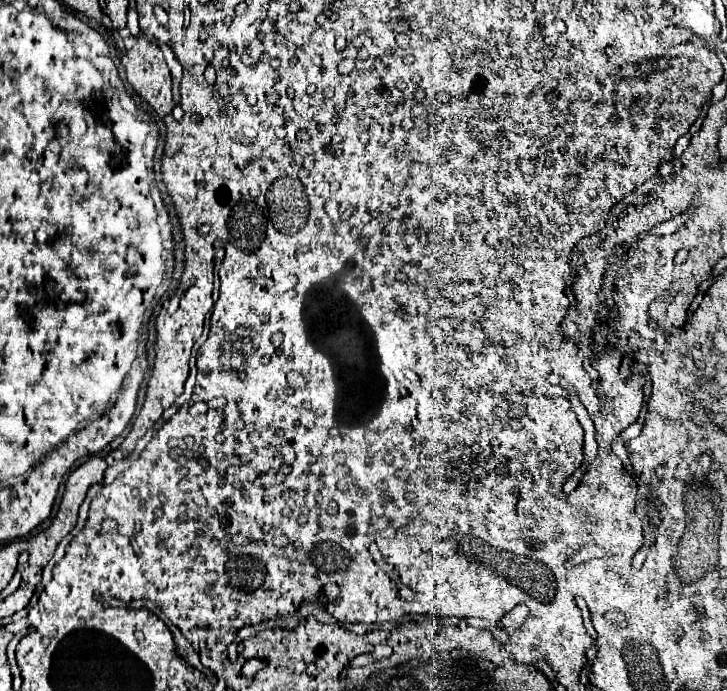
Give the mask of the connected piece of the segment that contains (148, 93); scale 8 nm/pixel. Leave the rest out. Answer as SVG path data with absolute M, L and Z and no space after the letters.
M134 38L134 50L122 58L130 86L156 110L160 118L172 114L172 74L160 46Z

